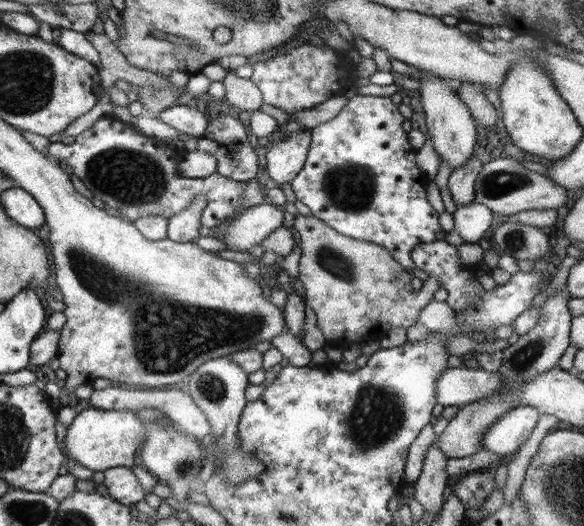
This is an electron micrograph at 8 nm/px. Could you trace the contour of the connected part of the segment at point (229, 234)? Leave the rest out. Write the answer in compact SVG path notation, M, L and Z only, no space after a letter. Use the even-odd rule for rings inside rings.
M262 202L244 209L225 229L218 229L217 238L226 244L227 250L242 252L243 250L250 250L255 244L260 245L276 228L282 227L283 222L284 217L280 207Z

